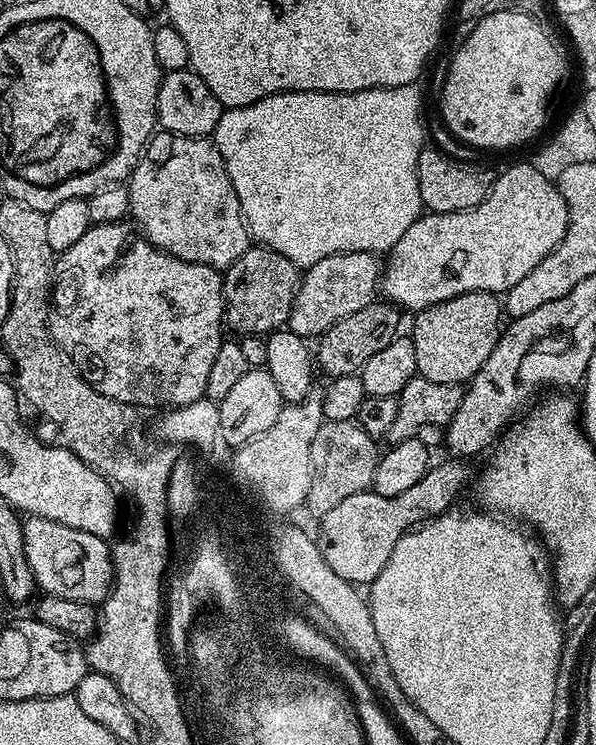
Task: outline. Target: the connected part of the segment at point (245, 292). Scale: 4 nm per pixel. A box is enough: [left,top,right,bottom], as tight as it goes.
[223,246,301,337]

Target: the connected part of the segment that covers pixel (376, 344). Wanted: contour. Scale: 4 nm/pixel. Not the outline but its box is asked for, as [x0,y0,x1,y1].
[314,302,401,377]

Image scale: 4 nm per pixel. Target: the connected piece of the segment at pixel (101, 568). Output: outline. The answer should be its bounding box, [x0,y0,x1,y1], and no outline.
[22,516,112,606]

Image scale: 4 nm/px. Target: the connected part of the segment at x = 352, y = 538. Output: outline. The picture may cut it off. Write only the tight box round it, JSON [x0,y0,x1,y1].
[318,459,468,586]

